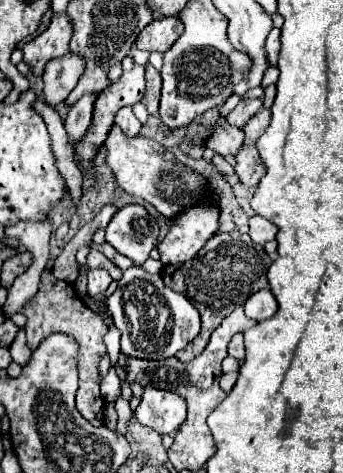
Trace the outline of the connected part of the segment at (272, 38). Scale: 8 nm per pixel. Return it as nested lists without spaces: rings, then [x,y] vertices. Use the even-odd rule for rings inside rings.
[[[273,28],[267,36],[267,54],[269,54],[269,64],[271,66],[277,66],[277,58],[279,58],[279,50],[281,50],[281,40],[279,40],[279,28]]]

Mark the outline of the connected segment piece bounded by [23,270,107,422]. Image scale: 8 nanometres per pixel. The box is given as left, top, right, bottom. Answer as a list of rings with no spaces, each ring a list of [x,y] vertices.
[[[49,270],[41,276],[39,292],[37,292],[35,300],[31,304],[27,304],[27,308],[25,308],[23,314],[27,316],[25,332],[27,332],[27,346],[31,350],[35,350],[41,341],[48,337],[49,334],[53,334],[53,332],[63,332],[63,334],[71,336],[79,344],[79,387],[76,393],[76,407],[85,420],[93,422],[95,420],[93,404],[95,404],[97,398],[101,398],[101,394],[99,394],[97,366],[99,366],[101,354],[105,352],[103,336],[107,332],[107,324],[97,314],[93,314],[93,310],[77,296],[73,284],[57,280]]]

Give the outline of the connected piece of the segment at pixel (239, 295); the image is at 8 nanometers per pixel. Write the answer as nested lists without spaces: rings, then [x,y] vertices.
[[[227,232],[227,234],[215,234],[213,238],[207,240],[207,244],[199,250],[199,254],[179,266],[167,266],[163,268],[163,282],[175,290],[181,292],[201,314],[201,332],[197,334],[197,338],[187,344],[177,358],[181,362],[193,360],[195,356],[199,356],[205,346],[209,344],[209,336],[213,334],[213,330],[223,322],[223,318],[227,318],[235,306],[243,304],[251,294],[255,294],[257,290],[267,286],[267,268],[269,268],[271,260],[267,256],[267,252],[263,250],[263,246],[255,244],[249,234],[243,232]]]

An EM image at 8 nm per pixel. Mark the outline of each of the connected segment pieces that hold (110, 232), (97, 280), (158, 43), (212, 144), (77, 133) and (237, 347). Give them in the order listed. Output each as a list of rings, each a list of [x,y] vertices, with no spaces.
[[[127,204],[113,216],[105,232],[105,240],[119,254],[131,258],[135,264],[143,264],[157,244],[159,226],[141,204]]]
[[[89,270],[87,274],[89,278],[89,296],[97,296],[97,294],[103,294],[107,290],[107,286],[111,284],[111,276],[107,270]]]
[[[159,16],[137,36],[135,46],[147,52],[165,52],[173,46],[175,38],[181,32],[183,26],[179,26],[179,20],[175,16]]]
[[[211,124],[207,126],[209,128],[209,134],[205,138],[205,146],[215,150],[217,154],[221,156],[227,156],[227,154],[237,154],[239,152],[239,146],[243,142],[243,130],[237,128],[237,126],[231,126],[231,124]]]
[[[87,94],[87,98],[81,98],[75,106],[71,106],[71,110],[65,118],[65,130],[69,136],[69,144],[75,140],[81,140],[85,136],[85,132],[89,130],[93,102],[95,102],[95,98],[91,98],[91,94]]]
[[[241,334],[231,338],[231,342],[229,342],[229,356],[233,356],[239,362],[245,358],[245,346],[243,346],[243,336]]]

